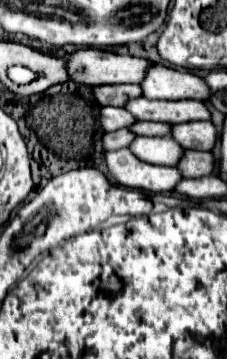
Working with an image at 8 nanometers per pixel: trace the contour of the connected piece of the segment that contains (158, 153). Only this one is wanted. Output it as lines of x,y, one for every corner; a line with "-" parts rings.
136,137
130,149
138,159
152,165
178,165
184,155
184,147
180,147
172,137

